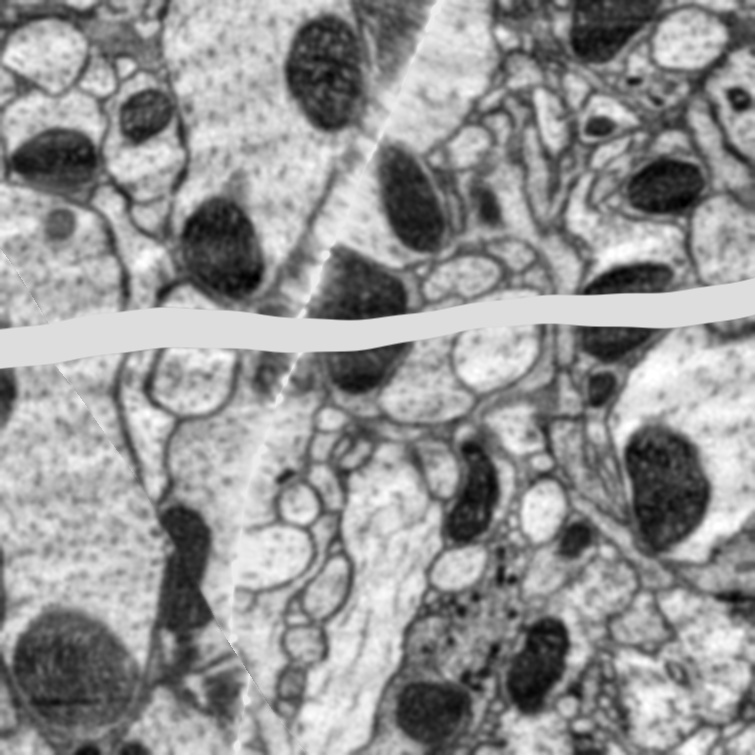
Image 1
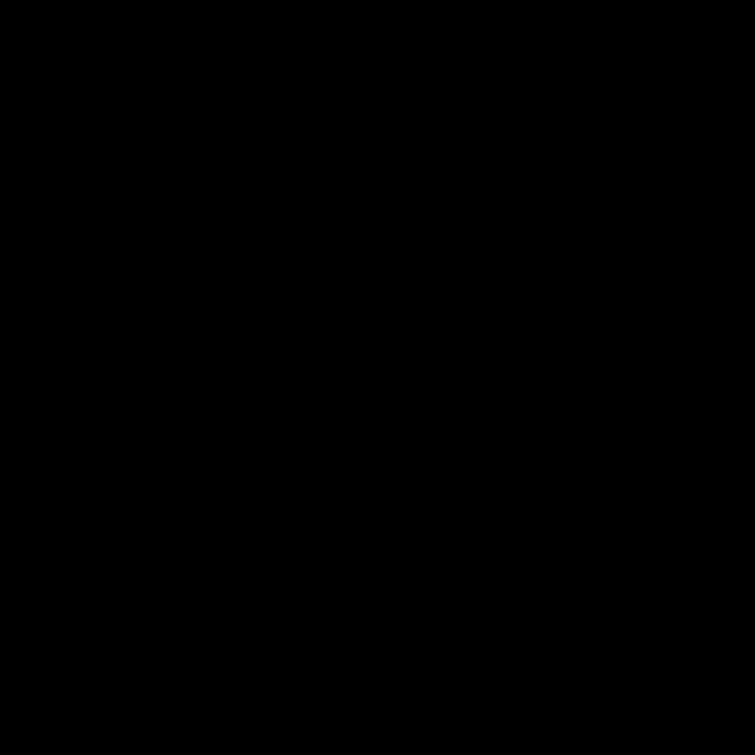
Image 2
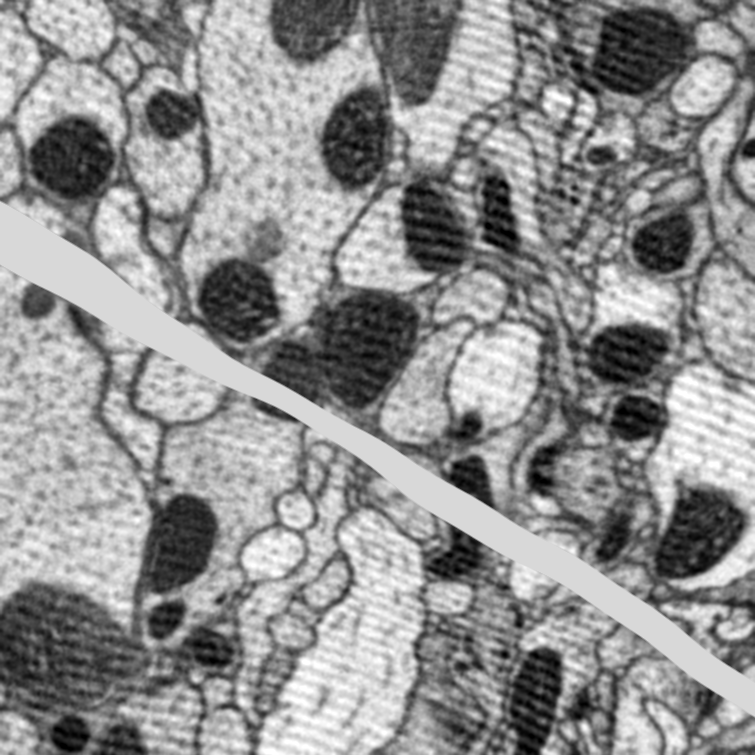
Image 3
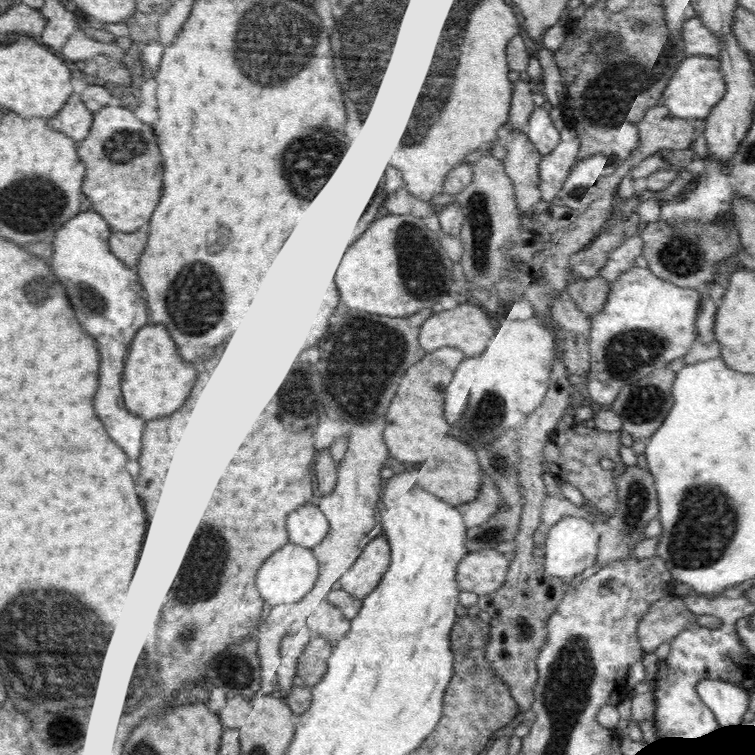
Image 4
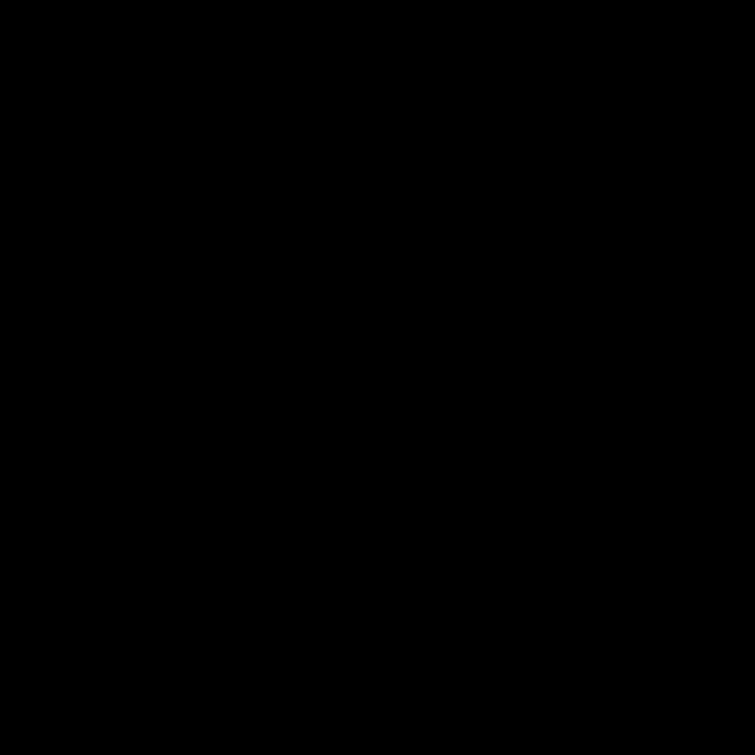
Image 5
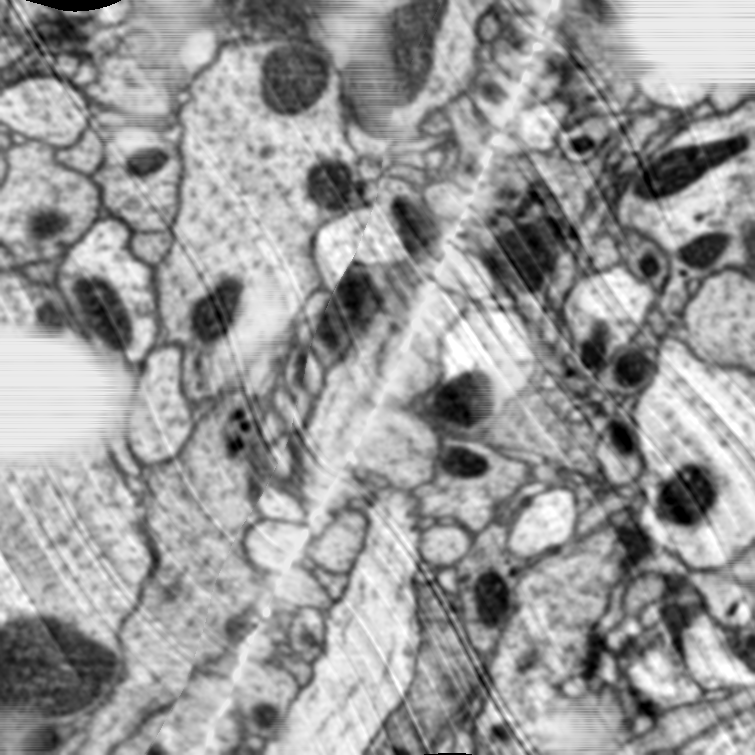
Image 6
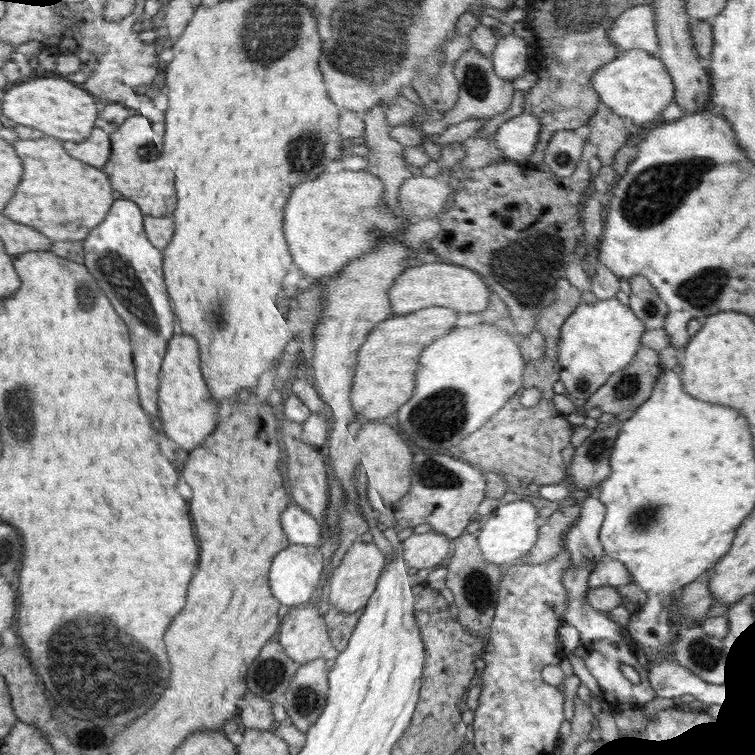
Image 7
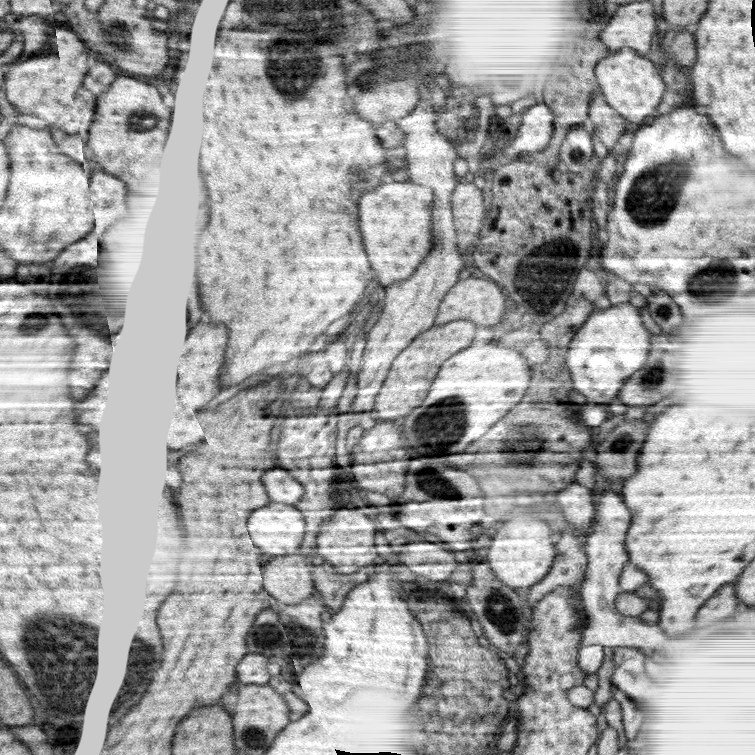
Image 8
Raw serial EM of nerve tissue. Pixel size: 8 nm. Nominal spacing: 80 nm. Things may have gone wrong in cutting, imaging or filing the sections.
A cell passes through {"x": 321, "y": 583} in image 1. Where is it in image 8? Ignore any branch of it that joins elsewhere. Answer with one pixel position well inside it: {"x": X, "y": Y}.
{"x": 347, "y": 542}

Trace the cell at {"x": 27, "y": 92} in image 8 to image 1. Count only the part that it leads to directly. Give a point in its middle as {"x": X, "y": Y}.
{"x": 52, "y": 54}

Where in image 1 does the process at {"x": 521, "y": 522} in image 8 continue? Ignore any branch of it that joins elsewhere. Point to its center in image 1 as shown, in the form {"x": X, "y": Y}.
{"x": 542, "y": 511}

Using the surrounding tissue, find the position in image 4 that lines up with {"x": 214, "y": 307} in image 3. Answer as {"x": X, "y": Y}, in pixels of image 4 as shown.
{"x": 176, "y": 305}

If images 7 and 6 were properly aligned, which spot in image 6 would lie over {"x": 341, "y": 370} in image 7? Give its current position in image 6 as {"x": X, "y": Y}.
{"x": 361, "y": 363}

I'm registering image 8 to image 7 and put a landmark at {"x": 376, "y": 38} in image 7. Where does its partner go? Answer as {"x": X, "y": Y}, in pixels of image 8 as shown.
{"x": 417, "y": 45}

